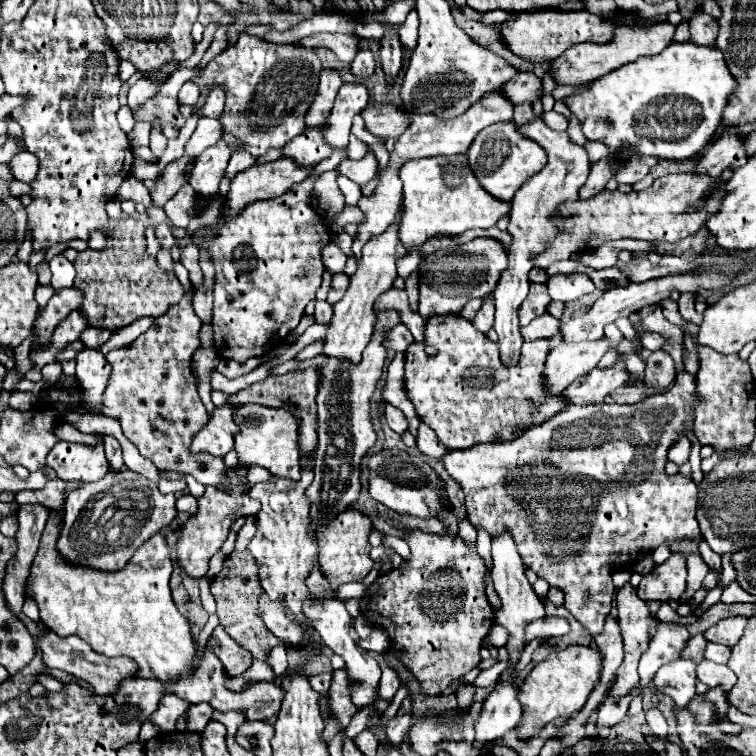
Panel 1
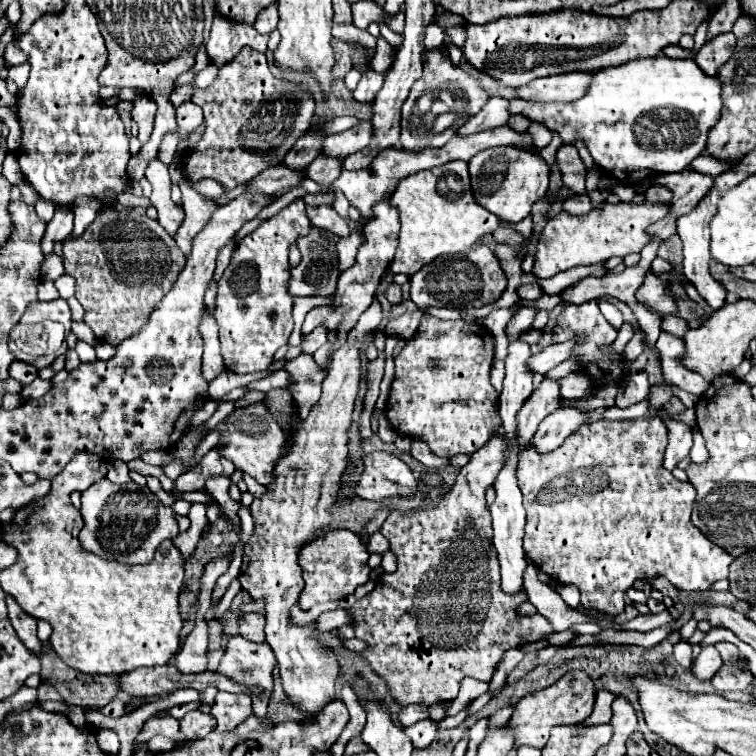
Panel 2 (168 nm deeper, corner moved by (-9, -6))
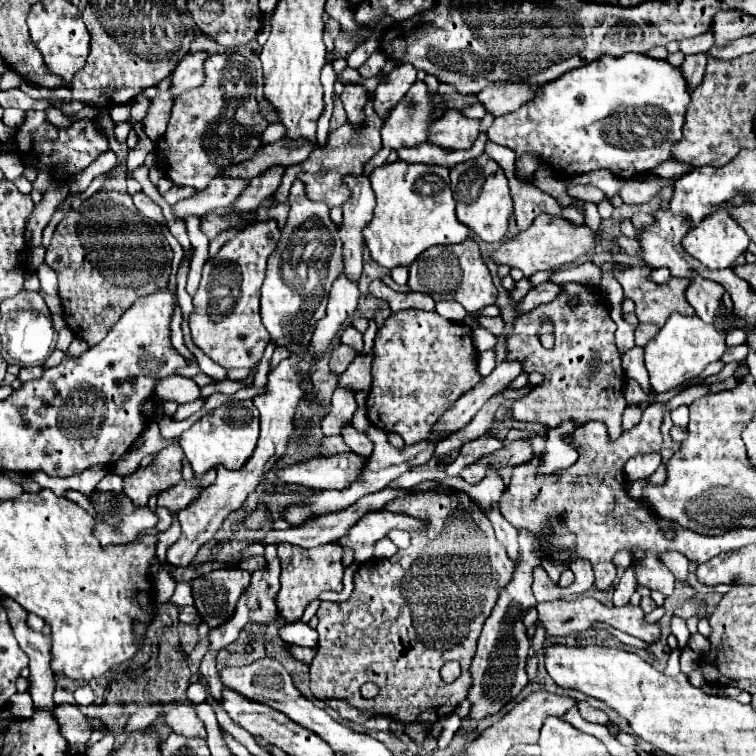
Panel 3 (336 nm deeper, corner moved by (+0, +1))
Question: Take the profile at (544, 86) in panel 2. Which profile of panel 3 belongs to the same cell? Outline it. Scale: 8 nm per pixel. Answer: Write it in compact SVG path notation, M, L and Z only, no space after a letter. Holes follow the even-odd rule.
M510 83L510 85L490 85L478 93L480 103L486 107L488 113L496 117L516 111L520 105L532 101L542 85L532 83Z

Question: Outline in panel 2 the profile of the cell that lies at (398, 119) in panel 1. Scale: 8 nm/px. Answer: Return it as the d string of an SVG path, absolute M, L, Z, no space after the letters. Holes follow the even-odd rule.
M359 122L357 126L341 132L331 134L321 144L321 154L329 158L345 158L357 150L363 150L373 138L373 130L369 130L369 122Z

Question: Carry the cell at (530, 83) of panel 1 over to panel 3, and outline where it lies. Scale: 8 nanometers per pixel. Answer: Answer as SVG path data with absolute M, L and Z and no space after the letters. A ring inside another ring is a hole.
M448 109L442 119L430 127L428 141L440 147L470 149L480 131L480 119L470 119L462 109Z

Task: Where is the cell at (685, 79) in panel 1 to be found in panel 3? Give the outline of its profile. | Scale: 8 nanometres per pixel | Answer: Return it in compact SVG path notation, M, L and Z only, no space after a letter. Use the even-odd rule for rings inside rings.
M624 53L622 57L604 55L542 85L536 99L528 101L518 111L496 117L488 129L488 137L498 145L514 149L516 157L522 153L540 155L544 163L548 163L554 171L560 171L560 177L564 177L564 171L572 177L578 173L608 169L620 179L634 179L672 159L672 147L680 141L684 113L690 101L688 83L684 83L680 67L642 53Z

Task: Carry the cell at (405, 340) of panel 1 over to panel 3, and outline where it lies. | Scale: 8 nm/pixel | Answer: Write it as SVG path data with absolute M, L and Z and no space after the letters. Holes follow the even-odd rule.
M338 387L332 395L332 409L322 419L322 429L326 435L340 433L348 423L352 423L352 415L358 409L356 405L356 391L348 387Z

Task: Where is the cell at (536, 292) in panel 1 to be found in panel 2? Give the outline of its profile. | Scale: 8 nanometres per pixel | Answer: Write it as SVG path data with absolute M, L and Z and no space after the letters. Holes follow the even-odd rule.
M521 308L521 310L509 320L509 324L507 324L507 328L505 328L507 340L513 342L523 330L529 330L529 328L531 328L531 322L533 322L533 318L535 318L535 314L537 314L535 308Z

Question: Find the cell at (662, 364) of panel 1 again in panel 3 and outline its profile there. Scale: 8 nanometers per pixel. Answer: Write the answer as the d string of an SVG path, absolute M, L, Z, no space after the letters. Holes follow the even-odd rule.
M638 403L628 405L628 409L624 411L624 417L622 417L622 431L636 427L640 423L640 417L642 417L642 407Z

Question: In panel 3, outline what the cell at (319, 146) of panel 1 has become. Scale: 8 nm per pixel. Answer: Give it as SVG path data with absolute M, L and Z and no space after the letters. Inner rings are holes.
M214 177L208 185L208 189L200 191L192 199L184 199L176 203L174 215L180 219L186 219L188 215L198 215L202 217L204 213L220 207L230 207L238 197L244 187L248 187L248 179L236 179L236 177Z

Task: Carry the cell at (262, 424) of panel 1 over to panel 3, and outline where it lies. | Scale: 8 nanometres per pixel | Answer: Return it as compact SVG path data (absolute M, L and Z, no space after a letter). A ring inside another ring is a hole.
M218 407L198 419L188 431L182 433L180 445L184 449L186 459L190 461L194 475L202 477L210 467L224 465L228 469L240 469L254 453L256 443L260 437L260 423L258 423L258 409L246 407Z

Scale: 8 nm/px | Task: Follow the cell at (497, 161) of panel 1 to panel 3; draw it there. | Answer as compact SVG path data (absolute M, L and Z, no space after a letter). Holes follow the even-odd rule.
M486 153L480 155L474 161L458 163L450 171L450 183L452 183L452 193L456 199L456 215L458 219L468 225L482 241L486 243L498 243L506 235L508 221L514 211L514 201L510 195L508 179L504 175L504 169L492 161Z

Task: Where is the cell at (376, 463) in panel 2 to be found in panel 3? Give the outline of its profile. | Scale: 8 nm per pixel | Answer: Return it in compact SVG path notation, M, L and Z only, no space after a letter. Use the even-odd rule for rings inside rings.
M352 451L334 457L310 459L280 469L278 479L282 483L300 483L312 489L344 489L362 475L366 461L368 459L360 459L360 455L352 455Z

